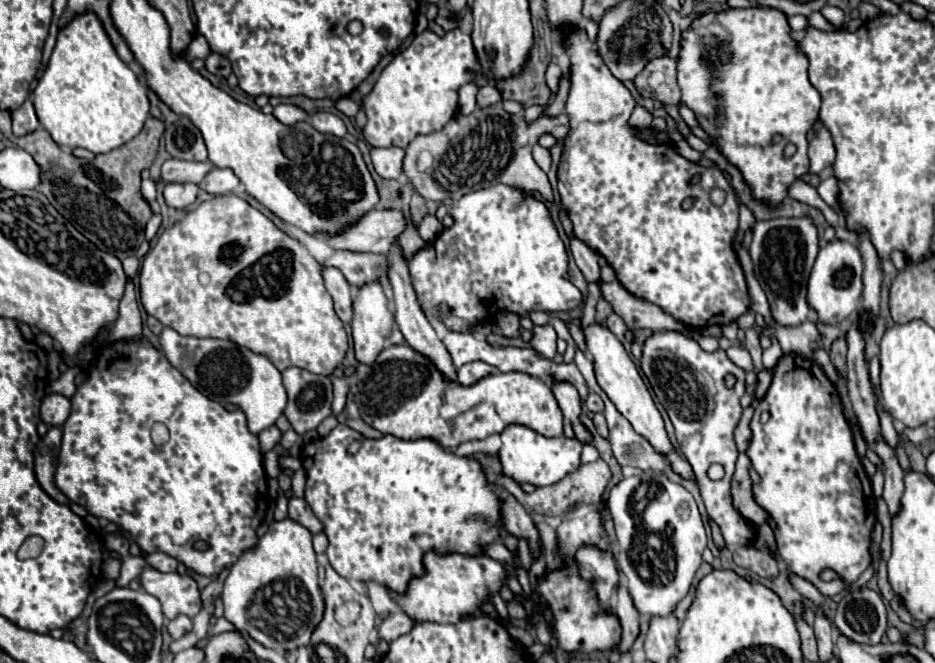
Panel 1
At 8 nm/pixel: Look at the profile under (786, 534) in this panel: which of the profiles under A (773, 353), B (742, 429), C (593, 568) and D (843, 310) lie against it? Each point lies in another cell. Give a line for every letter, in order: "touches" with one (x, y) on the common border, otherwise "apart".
A: touches (778, 360)
B: touches (750, 428)
C: apart
D: apart

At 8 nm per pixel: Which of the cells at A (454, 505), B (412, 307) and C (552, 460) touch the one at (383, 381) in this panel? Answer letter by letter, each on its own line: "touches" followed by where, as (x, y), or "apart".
A: touches (418, 439)
B: touches (430, 361)
C: touches (531, 429)

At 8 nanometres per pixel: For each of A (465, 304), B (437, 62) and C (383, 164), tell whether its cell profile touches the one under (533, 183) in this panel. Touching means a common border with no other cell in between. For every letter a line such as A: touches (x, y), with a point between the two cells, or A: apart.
A: touches (487, 187)
B: touches (432, 131)
C: touches (402, 162)

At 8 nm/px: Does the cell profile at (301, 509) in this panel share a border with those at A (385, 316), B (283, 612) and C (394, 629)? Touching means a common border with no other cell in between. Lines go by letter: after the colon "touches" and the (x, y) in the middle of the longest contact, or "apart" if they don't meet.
A: apart
B: touches (301, 524)
C: apart

